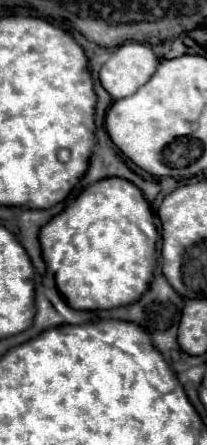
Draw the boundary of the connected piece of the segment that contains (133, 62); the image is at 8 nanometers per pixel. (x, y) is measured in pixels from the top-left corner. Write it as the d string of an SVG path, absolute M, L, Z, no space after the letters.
M140 42L122 44L100 70L100 82L104 90L114 98L126 98L134 94L156 72L158 58L152 48Z

